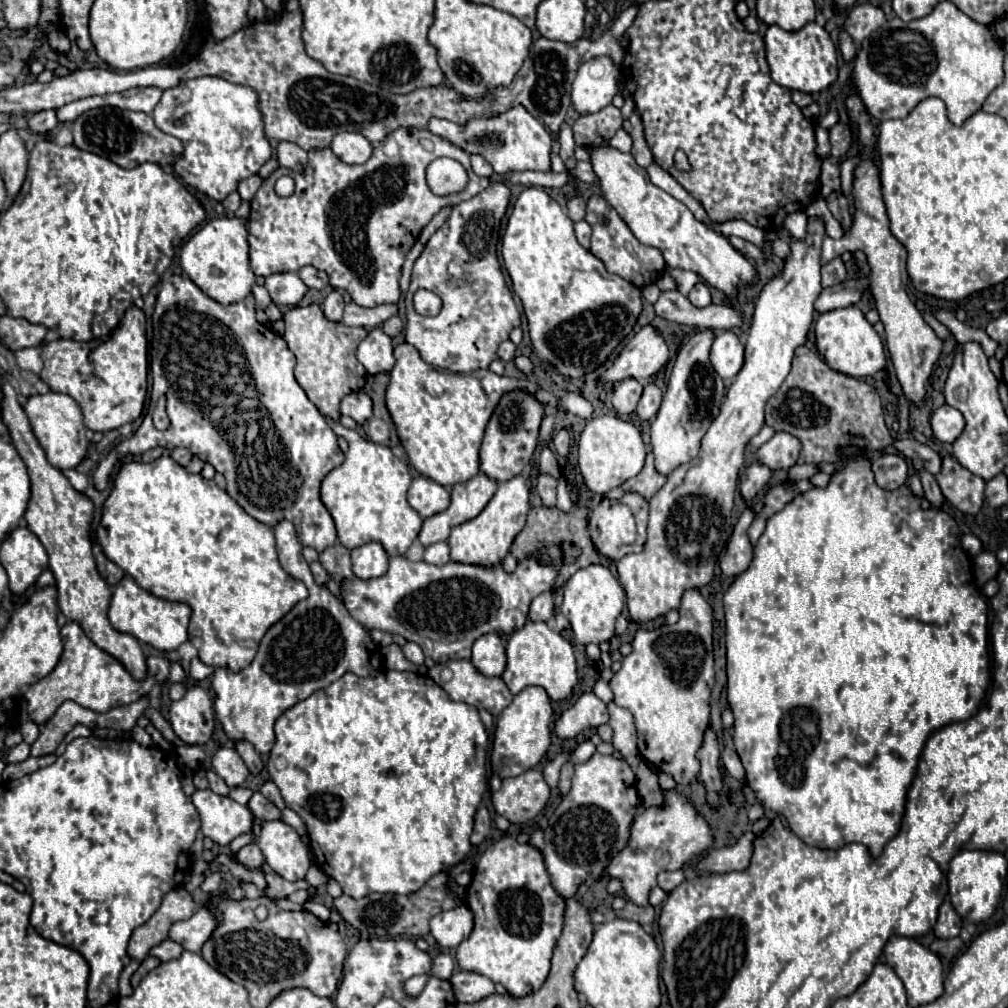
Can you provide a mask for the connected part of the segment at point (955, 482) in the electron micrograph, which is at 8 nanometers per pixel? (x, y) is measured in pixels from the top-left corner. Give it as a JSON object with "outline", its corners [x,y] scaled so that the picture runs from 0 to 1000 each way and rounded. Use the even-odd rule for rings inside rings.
{"outline":[[[938,453],[934,469],[930,471],[930,479],[941,499],[945,499],[951,507],[969,511],[975,501],[977,477],[957,463],[953,463],[947,455]]]}

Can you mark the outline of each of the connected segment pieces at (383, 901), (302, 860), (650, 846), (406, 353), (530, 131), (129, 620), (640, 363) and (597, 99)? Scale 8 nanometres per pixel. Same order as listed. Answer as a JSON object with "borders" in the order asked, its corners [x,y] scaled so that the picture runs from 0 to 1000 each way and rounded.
{"borders":[[[[434,866],[428,870],[418,882],[414,882],[408,888],[378,888],[370,886],[360,892],[350,892],[344,888],[338,888],[332,892],[332,900],[338,906],[338,910],[348,916],[352,922],[362,926],[364,930],[374,930],[374,932],[388,932],[388,930],[422,930],[426,924],[426,912],[441,902],[449,902],[451,898],[457,898],[451,888],[447,888],[441,882],[443,868]]],[[[261,814],[255,838],[265,858],[285,874],[301,872],[309,860],[305,838],[295,824],[281,814]]],[[[670,783],[660,787],[658,801],[644,801],[630,814],[632,816],[628,816],[626,820],[626,832],[622,842],[618,842],[618,846],[614,846],[598,862],[598,870],[616,872],[620,888],[632,898],[642,898],[644,884],[652,878],[652,866],[676,862],[680,856],[695,850],[703,842],[707,830],[701,814]]],[[[406,340],[392,344],[392,364],[382,388],[384,406],[392,420],[398,441],[404,447],[408,461],[422,473],[438,481],[453,481],[475,469],[475,443],[481,422],[493,404],[495,396],[505,388],[523,388],[531,392],[533,382],[521,376],[495,374],[487,368],[447,370],[424,362],[414,346]]],[[[511,104],[501,112],[489,116],[471,116],[465,118],[461,124],[453,124],[443,118],[428,118],[426,130],[434,136],[449,142],[451,146],[459,148],[465,154],[477,154],[483,158],[491,172],[503,170],[547,170],[547,134],[543,128],[519,106]]],[[[124,570],[114,582],[108,602],[108,616],[116,626],[128,628],[140,634],[142,638],[152,640],[158,646],[172,646],[186,636],[188,612],[189,612],[189,604],[184,598],[154,592],[152,588],[140,584],[128,570]]],[[[640,322],[630,334],[618,344],[614,354],[598,368],[598,380],[608,384],[610,378],[622,374],[644,376],[650,372],[664,356],[664,346],[654,326]]],[[[590,57],[578,63],[568,82],[568,104],[578,112],[592,112],[614,92],[614,66],[606,57]]]]}

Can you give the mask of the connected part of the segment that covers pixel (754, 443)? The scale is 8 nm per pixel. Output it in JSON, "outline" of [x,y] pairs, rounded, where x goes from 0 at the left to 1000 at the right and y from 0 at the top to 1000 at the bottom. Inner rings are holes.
{"outline":[[[757,422],[757,426],[755,426],[755,428],[753,428],[745,438],[743,438],[743,441],[745,441],[745,443],[755,443],[757,439],[761,439],[761,438],[767,434],[767,430],[769,430],[769,428],[767,428],[765,424]]]}

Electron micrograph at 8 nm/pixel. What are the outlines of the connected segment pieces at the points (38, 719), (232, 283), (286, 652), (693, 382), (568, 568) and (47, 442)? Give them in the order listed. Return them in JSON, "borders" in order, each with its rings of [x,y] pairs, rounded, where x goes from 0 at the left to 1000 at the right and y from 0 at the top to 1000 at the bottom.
{"borders":[[[[68,616],[61,624],[61,634],[64,642],[61,656],[45,674],[33,678],[25,688],[25,693],[29,697],[29,711],[37,719],[47,717],[53,711],[55,703],[66,693],[90,705],[106,705],[110,701],[128,699],[136,695],[140,689],[146,689],[154,678],[162,678],[168,670],[168,656],[160,652],[146,652],[146,672],[140,674],[142,678],[138,678],[112,650],[98,644],[74,616]]],[[[215,215],[203,221],[191,231],[180,245],[180,265],[188,277],[209,297],[227,303],[241,299],[253,281],[253,273],[247,267],[247,241],[245,241],[245,217]]],[[[279,517],[277,521],[273,521],[271,527],[273,527],[275,549],[277,549],[277,559],[279,559],[281,566],[287,568],[293,574],[299,574],[303,578],[303,582],[307,584],[307,592],[303,596],[297,596],[279,616],[275,616],[263,628],[263,632],[257,638],[257,646],[255,646],[255,650],[253,650],[253,654],[249,656],[247,662],[235,666],[235,668],[231,668],[227,662],[215,662],[213,668],[211,668],[211,674],[209,674],[209,682],[211,682],[211,688],[213,688],[211,703],[213,703],[215,713],[221,719],[221,725],[231,735],[243,733],[243,735],[251,737],[257,747],[267,747],[269,745],[269,741],[273,737],[273,727],[269,725],[271,717],[285,703],[289,703],[293,697],[305,693],[309,688],[313,688],[316,684],[322,684],[324,680],[334,676],[340,668],[352,668],[356,672],[372,672],[380,664],[380,656],[376,652],[376,646],[374,646],[372,638],[364,630],[364,624],[360,620],[356,620],[344,608],[342,600],[324,582],[313,580],[307,559],[299,551],[299,539],[295,535],[295,529],[293,529],[291,521],[287,517]]],[[[699,326],[686,332],[684,338],[676,342],[656,406],[650,418],[646,420],[646,443],[650,451],[650,465],[658,471],[664,471],[668,465],[686,457],[693,449],[697,430],[703,426],[705,418],[709,416],[709,410],[713,410],[713,402],[719,392],[719,380],[703,358],[707,334],[707,328]]],[[[574,501],[568,503],[568,507],[559,509],[553,503],[529,503],[523,511],[523,519],[521,523],[513,529],[509,541],[507,541],[507,549],[515,555],[515,553],[523,553],[523,551],[531,551],[535,553],[535,557],[555,557],[555,541],[557,537],[566,537],[570,541],[576,543],[576,551],[570,557],[570,561],[557,561],[555,563],[555,576],[553,580],[557,582],[568,566],[572,566],[574,563],[582,563],[588,559],[596,559],[596,553],[592,549],[592,545],[586,539],[586,533],[582,529],[582,507]]],[[[49,388],[45,392],[31,392],[25,400],[25,410],[29,414],[29,420],[33,424],[39,441],[47,451],[47,457],[61,467],[76,463],[78,457],[86,451],[88,443],[88,438],[84,434],[86,424],[82,422],[82,412],[78,402],[68,392]]]]}

